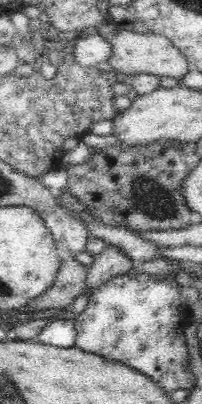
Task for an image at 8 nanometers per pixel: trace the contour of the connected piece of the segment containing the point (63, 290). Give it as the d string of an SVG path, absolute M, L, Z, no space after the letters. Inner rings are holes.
M75 259L63 260L53 285L47 292L25 305L24 313L70 308L84 292L87 270L87 267Z

